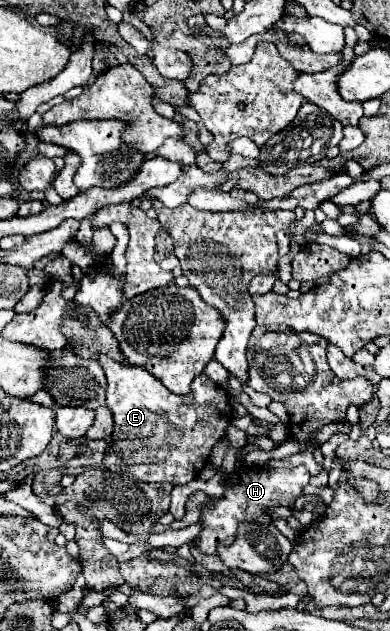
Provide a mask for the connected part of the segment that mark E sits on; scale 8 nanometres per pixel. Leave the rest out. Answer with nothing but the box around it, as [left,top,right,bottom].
[98,353,230,483]

